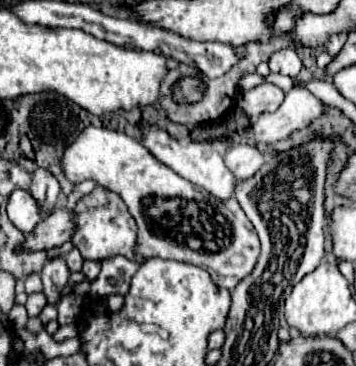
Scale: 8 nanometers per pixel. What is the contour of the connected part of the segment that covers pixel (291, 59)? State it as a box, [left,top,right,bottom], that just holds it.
[270,48,302,76]

